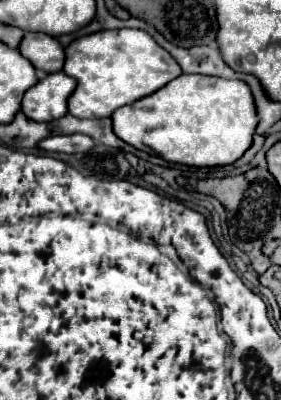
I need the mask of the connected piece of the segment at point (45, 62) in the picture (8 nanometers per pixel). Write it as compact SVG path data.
M27 33L19 45L19 51L33 63L39 75L57 73L65 65L65 49L55 37L45 33Z

